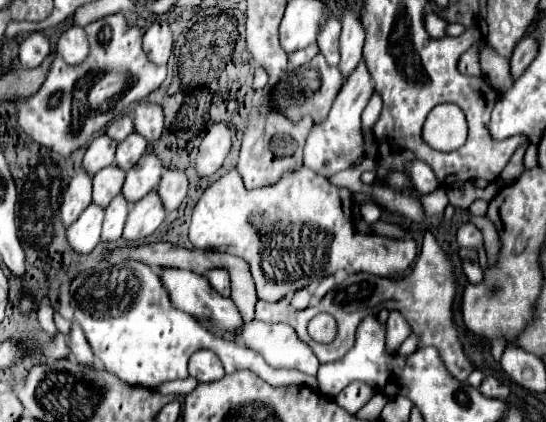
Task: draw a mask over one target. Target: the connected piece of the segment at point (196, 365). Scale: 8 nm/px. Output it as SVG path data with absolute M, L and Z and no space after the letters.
M199 349L189 359L189 375L195 377L199 383L211 383L225 375L221 361L209 349Z

